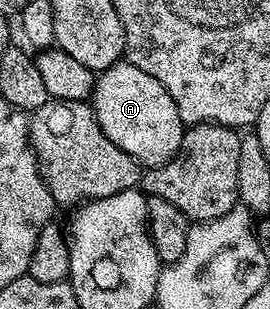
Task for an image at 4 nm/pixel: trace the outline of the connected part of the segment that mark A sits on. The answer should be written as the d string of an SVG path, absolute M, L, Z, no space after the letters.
M119 61L101 72L94 81L92 106L100 129L112 145L120 145L143 168L161 167L182 150L184 124L176 101L156 77L148 77L136 65Z

